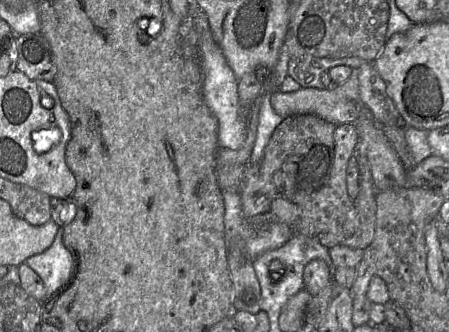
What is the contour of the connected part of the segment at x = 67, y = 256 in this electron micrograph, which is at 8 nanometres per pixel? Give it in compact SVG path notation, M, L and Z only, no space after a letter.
M59 227L52 245L25 261L41 277L48 295L55 295L68 282L74 271L75 258L65 246L63 234L63 227Z

